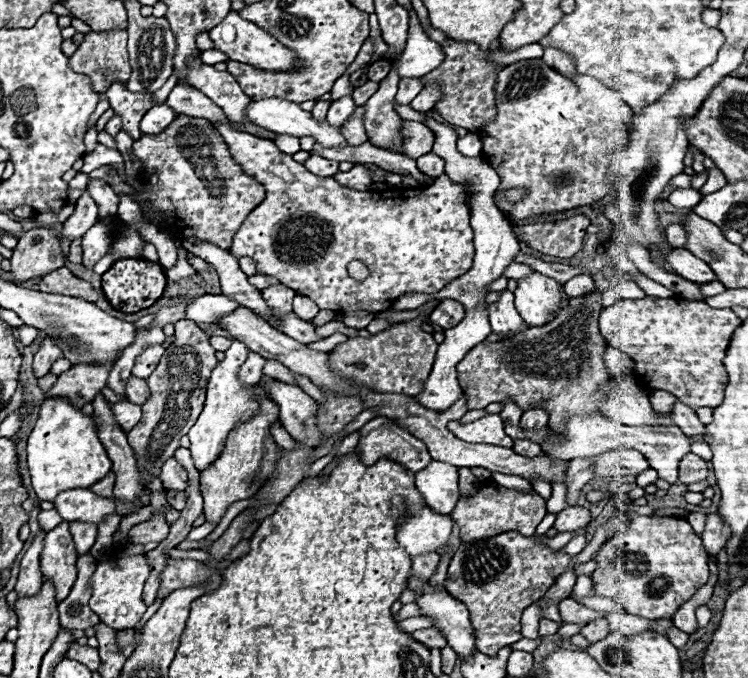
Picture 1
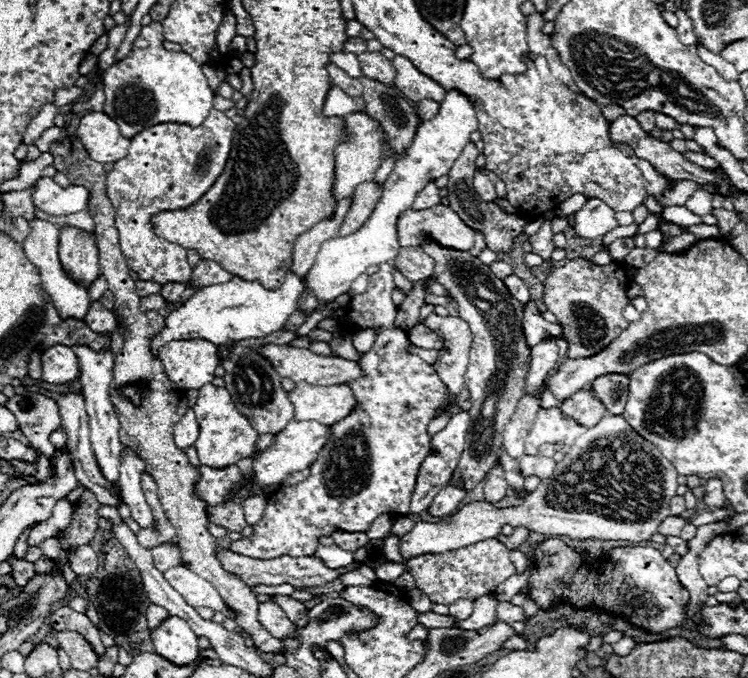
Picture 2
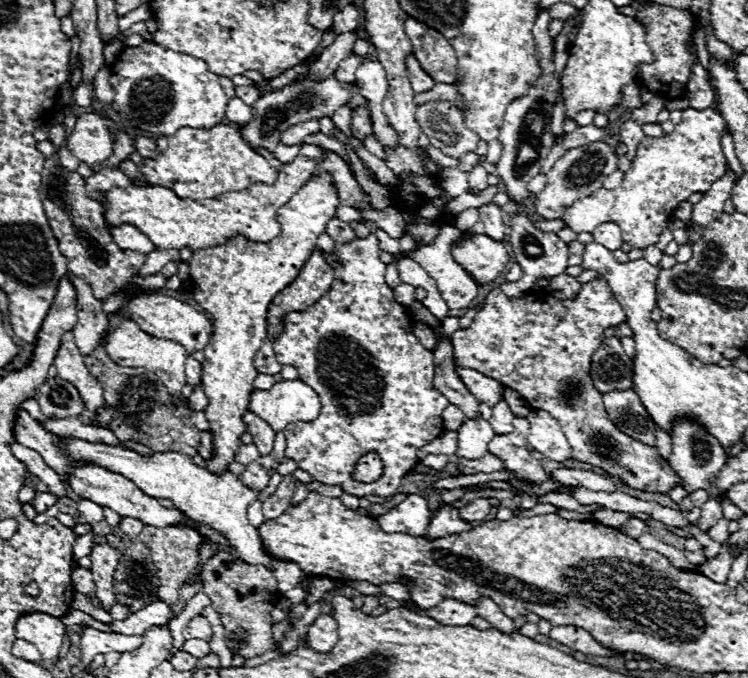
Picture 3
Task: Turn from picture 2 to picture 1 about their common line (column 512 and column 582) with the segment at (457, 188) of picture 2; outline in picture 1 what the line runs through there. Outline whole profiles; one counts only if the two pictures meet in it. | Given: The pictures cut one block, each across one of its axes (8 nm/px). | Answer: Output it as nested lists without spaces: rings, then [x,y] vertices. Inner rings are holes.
[[[578,214],[560,222],[530,222],[522,228],[514,228],[514,232],[516,236],[522,236],[528,246],[542,254],[572,258],[580,252],[588,226],[588,216]]]

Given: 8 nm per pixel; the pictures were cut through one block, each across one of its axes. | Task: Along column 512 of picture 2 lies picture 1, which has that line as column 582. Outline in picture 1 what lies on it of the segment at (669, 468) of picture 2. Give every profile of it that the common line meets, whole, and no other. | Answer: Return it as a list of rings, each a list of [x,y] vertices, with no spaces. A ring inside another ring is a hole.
[[[568,506],[558,512],[554,528],[558,532],[574,532],[578,528],[584,528],[586,524],[590,524],[590,510],[582,506]]]

